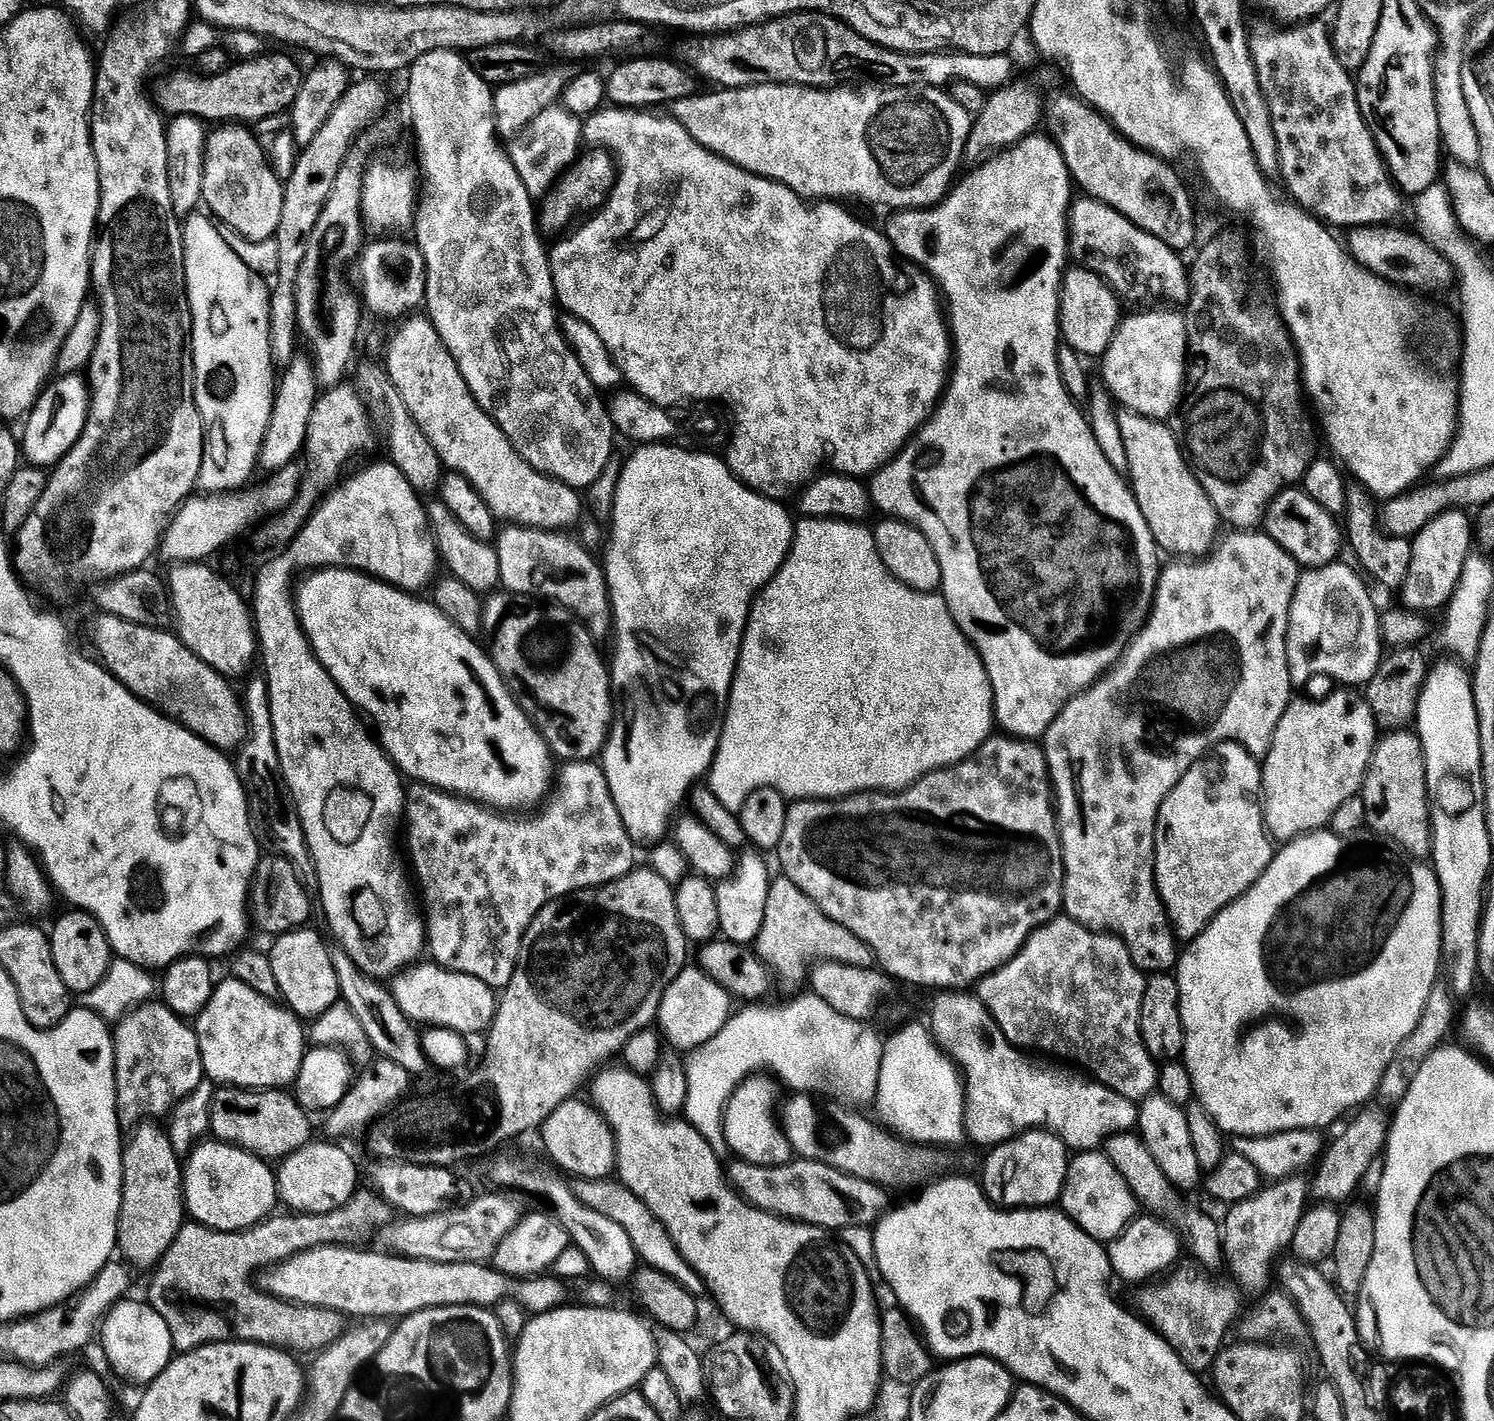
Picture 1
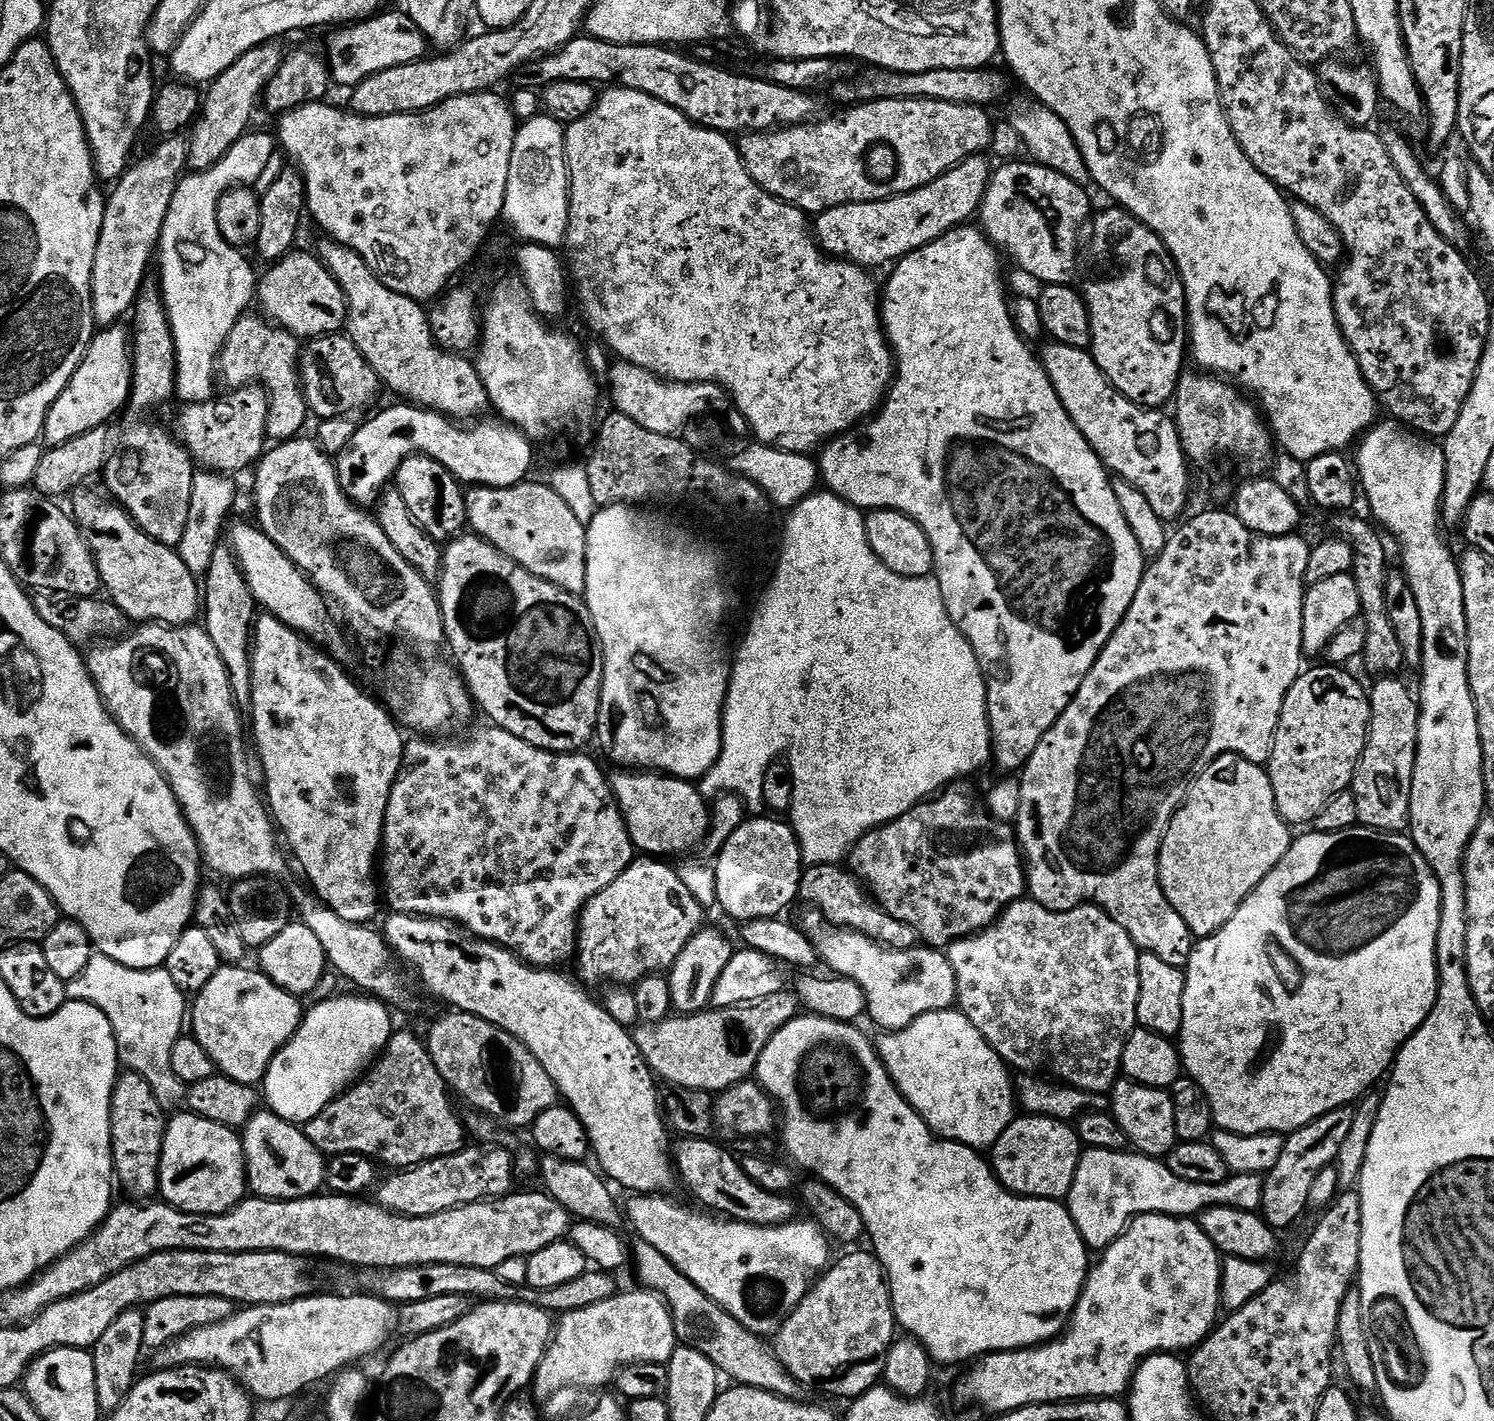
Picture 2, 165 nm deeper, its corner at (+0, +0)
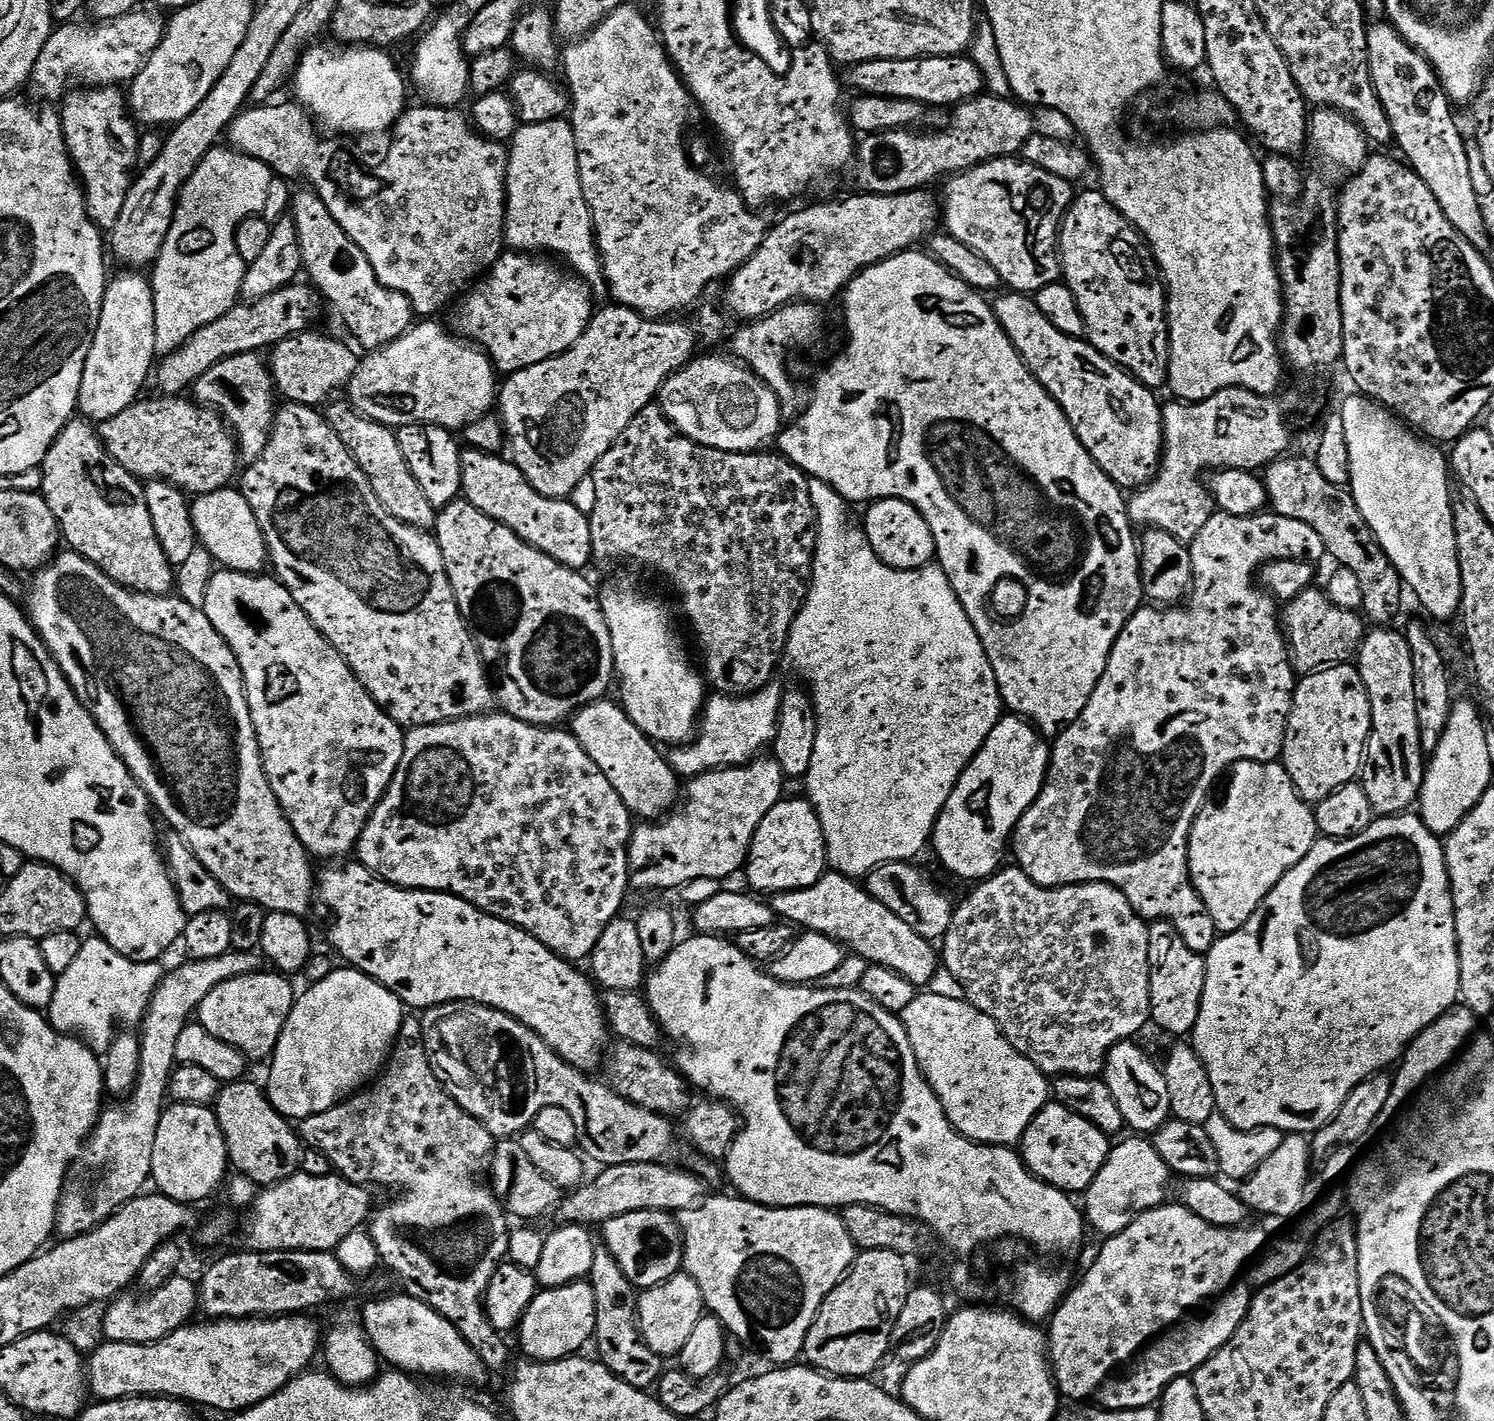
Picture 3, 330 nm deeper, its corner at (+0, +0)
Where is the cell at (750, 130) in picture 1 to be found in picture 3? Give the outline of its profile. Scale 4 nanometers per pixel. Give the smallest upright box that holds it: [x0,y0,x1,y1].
[854,94,1034,196]

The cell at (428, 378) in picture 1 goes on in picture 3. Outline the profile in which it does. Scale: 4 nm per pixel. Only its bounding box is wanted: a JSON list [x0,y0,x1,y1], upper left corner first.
[290,190,414,350]

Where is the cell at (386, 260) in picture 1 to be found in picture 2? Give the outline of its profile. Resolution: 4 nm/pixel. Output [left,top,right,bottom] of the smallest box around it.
[258,251,349,338]

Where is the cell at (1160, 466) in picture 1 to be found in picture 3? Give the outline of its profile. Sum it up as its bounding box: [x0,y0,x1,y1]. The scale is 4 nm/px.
[995,291,1164,490]

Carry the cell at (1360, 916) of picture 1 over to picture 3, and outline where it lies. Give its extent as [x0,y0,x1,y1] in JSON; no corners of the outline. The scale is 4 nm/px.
[1190,814,1460,1134]

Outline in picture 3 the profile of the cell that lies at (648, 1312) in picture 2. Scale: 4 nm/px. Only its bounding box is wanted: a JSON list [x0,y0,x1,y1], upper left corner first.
[636,1274,705,1358]

